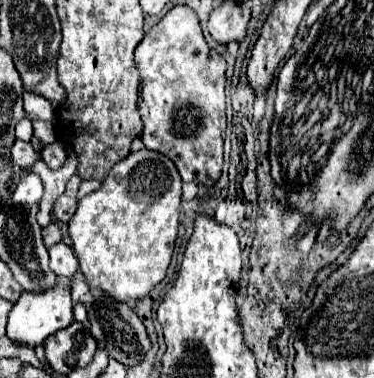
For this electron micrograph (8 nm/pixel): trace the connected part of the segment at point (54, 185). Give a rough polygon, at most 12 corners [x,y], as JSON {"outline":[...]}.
{"outline":[[65,147],[67,159],[51,171],[40,157],[33,171],[43,179],[44,193],[37,223],[51,223],[51,207],[77,173],[77,159]]}

